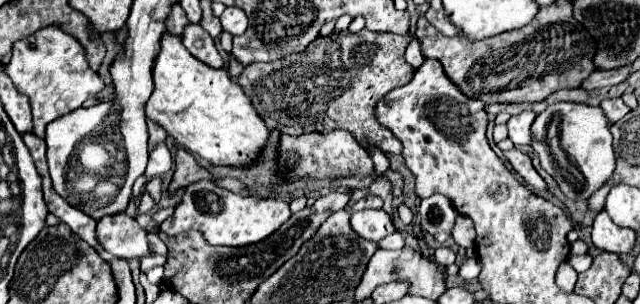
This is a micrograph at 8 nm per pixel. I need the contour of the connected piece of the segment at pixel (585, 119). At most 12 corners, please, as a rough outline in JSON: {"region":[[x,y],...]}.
{"region":[[554,103],[532,125],[542,169],[568,199],[614,173],[600,107]]}

